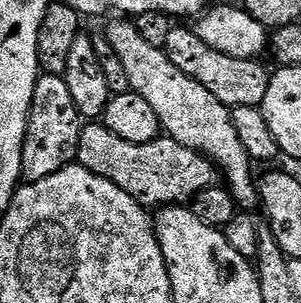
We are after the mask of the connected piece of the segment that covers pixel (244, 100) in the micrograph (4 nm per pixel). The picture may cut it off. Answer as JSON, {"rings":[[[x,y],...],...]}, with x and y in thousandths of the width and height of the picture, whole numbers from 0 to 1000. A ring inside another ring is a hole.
{"rings":[[[575,83],[542,139],[542,158],[568,201],[591,228],[605,231],[621,254],[645,257],[668,281],[724,320],[751,353],[864,353],[867,337],[887,320],[894,290],[897,238],[880,238],[877,205],[850,195],[784,195],[754,188],[754,175],[728,175],[728,162],[701,162],[668,132],[651,99],[625,102],[625,86]]]}

